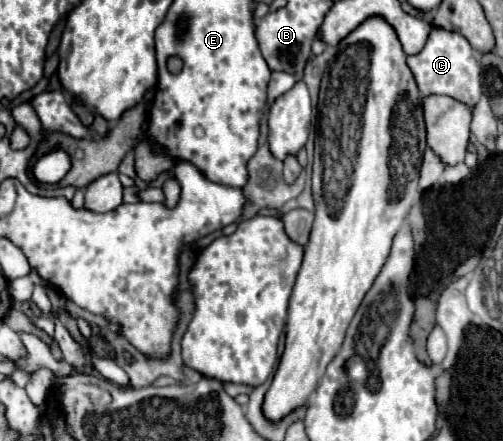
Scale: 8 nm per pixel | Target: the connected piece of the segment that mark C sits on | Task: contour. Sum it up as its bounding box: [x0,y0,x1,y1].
[407,26,481,106]

